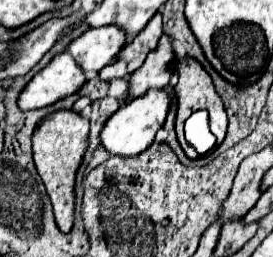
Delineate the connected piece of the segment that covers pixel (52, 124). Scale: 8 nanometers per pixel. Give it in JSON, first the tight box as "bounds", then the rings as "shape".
{"bounds":[33,110,89,232],"shape":[[[59,110],[49,114],[33,134],[33,160],[51,198],[55,220],[61,232],[69,232],[73,228],[75,176],[83,162],[87,146],[89,146],[89,120],[73,110]]]}

